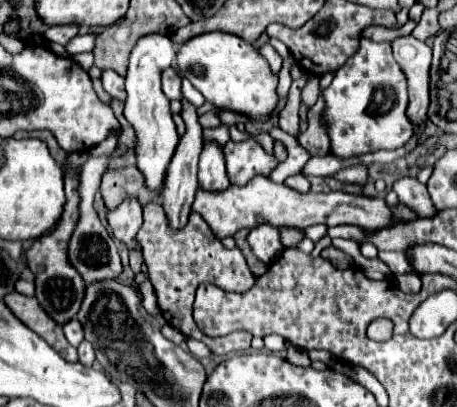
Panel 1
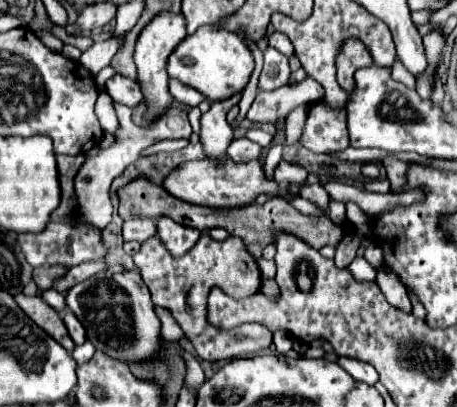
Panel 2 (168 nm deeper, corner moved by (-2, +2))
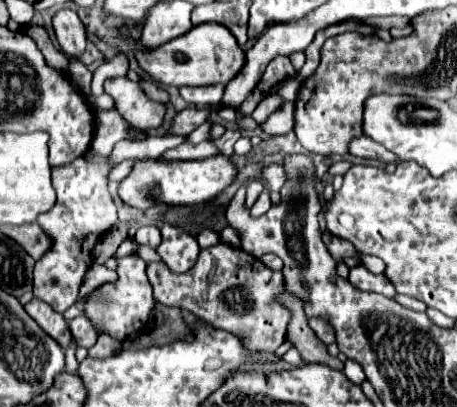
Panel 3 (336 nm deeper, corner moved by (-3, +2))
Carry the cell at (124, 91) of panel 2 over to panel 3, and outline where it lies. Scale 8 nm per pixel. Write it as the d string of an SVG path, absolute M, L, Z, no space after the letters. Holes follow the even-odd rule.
M110 78L104 82L104 92L114 98L118 114L140 130L160 126L164 118L164 104L152 102L144 96L142 88L128 78Z

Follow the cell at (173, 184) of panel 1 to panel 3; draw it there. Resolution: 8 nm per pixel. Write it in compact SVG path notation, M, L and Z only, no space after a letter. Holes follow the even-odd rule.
M166 224L162 226L162 244L156 252L172 272L184 272L196 264L200 246L192 234L184 234L180 228Z

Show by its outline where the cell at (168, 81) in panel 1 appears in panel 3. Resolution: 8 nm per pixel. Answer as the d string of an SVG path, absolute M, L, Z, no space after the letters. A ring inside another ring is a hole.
M182 86L180 88L180 96L196 106L214 106L220 102L224 92L224 86L200 86L200 88L190 88L190 86Z

